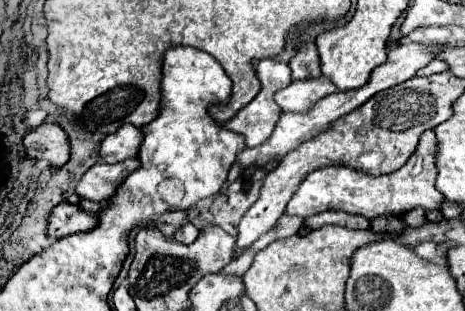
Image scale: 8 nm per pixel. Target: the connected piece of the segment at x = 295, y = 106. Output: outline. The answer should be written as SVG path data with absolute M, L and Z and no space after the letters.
M320 77L320 81L294 81L292 85L288 85L286 89L276 93L276 103L284 111L302 113L302 111L310 109L310 105L314 105L314 101L318 101L334 91L336 91L334 85L330 85L330 81L326 81L324 77Z

